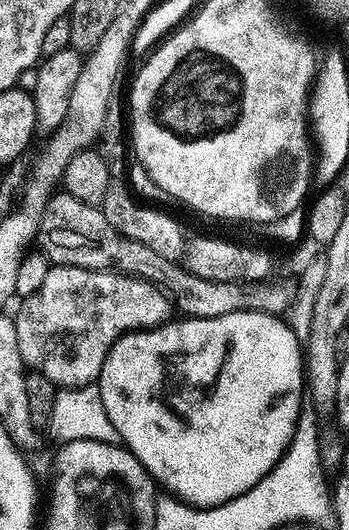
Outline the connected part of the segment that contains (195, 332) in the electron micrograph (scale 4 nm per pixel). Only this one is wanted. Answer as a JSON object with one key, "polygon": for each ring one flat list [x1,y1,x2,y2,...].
{"polygon":[[238,312,205,320,176,317,160,327,133,331,114,341,110,353,106,353,106,361,102,361,98,390,102,397,102,405,106,409,106,417,110,417,110,425,118,429,120,443,128,448,130,454,138,457,140,466,148,470,149,475,163,490,164,487,168,490,165,492,169,496,179,499,182,503,189,503,191,507,221,507,226,501,245,495,254,485,258,485,258,481,262,481,266,473,276,468,276,462,284,456,284,452,292,443,296,422,300,419,302,410,300,402,305,402,306,399,302,339,280,315]]}

